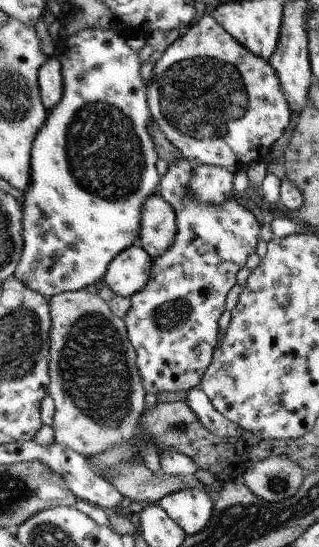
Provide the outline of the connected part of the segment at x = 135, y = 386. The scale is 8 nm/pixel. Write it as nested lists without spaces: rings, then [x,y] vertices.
[[[84,288],[76,291],[62,292],[52,297],[52,399],[55,403],[55,414],[51,426],[54,430],[55,442],[65,445],[86,457],[91,461],[95,455],[103,454],[104,451],[114,449],[116,445],[124,445],[130,443],[135,438],[139,429],[140,419],[142,419],[142,411],[144,411],[144,395],[146,388],[143,386],[143,378],[139,372],[138,353],[135,346],[131,343],[130,337],[127,335],[127,325],[123,318],[116,317],[111,309],[108,309],[108,303],[100,299],[100,294],[90,293],[90,288]]]

